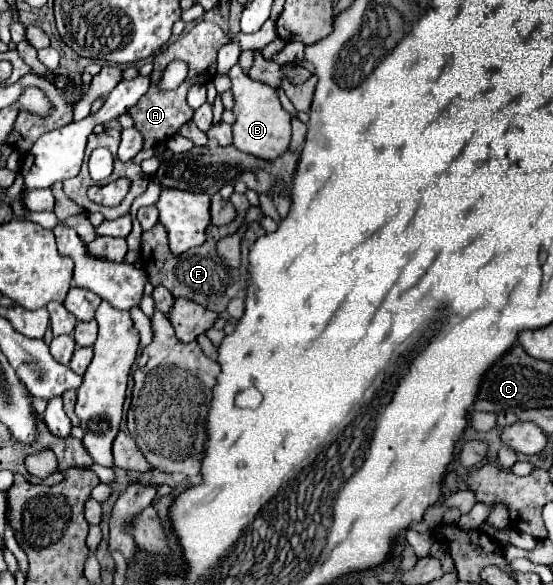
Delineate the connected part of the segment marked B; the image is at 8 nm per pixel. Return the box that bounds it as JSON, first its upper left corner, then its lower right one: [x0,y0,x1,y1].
[229,66,291,162]

